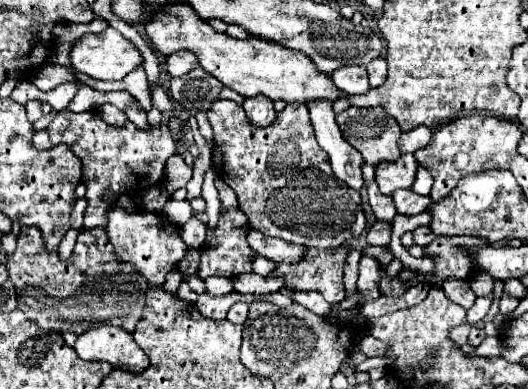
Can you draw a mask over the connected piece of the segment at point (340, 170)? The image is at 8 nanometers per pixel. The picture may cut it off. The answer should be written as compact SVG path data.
M312 101L306 105L310 111L310 121L316 131L316 139L320 147L330 155L330 163L334 175L344 181L348 187L360 191L364 187L362 181L362 155L342 137L340 127L334 119L330 101Z

